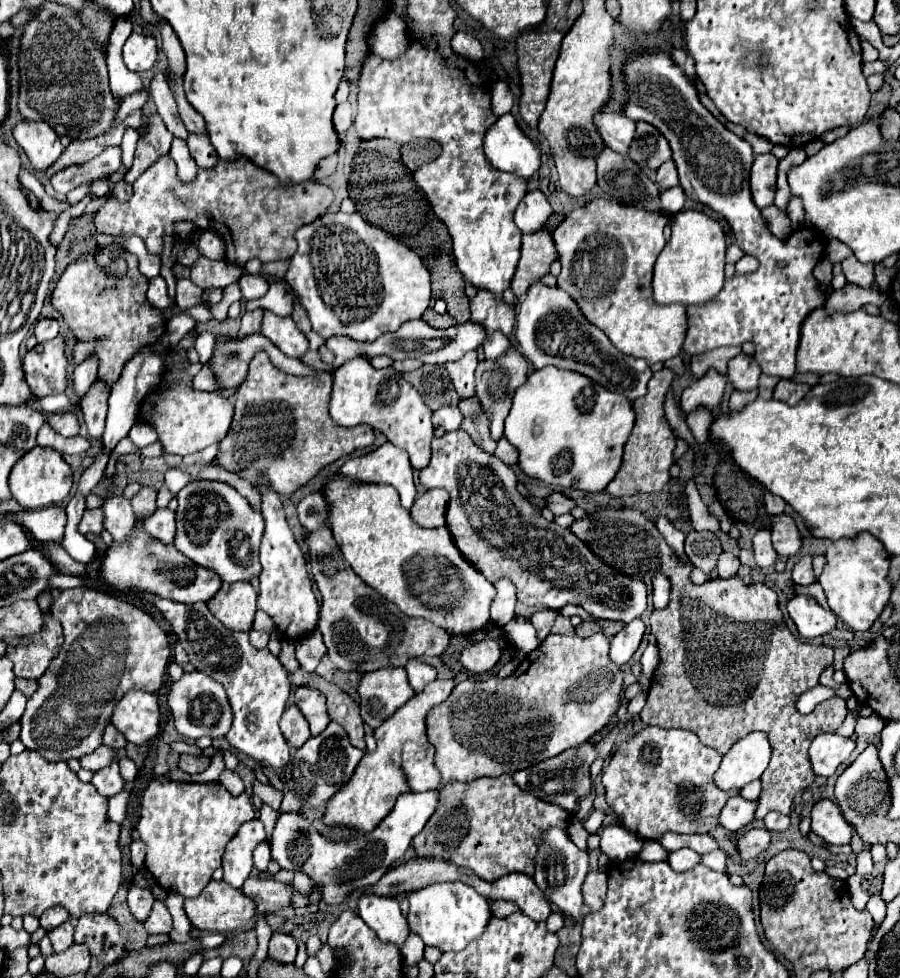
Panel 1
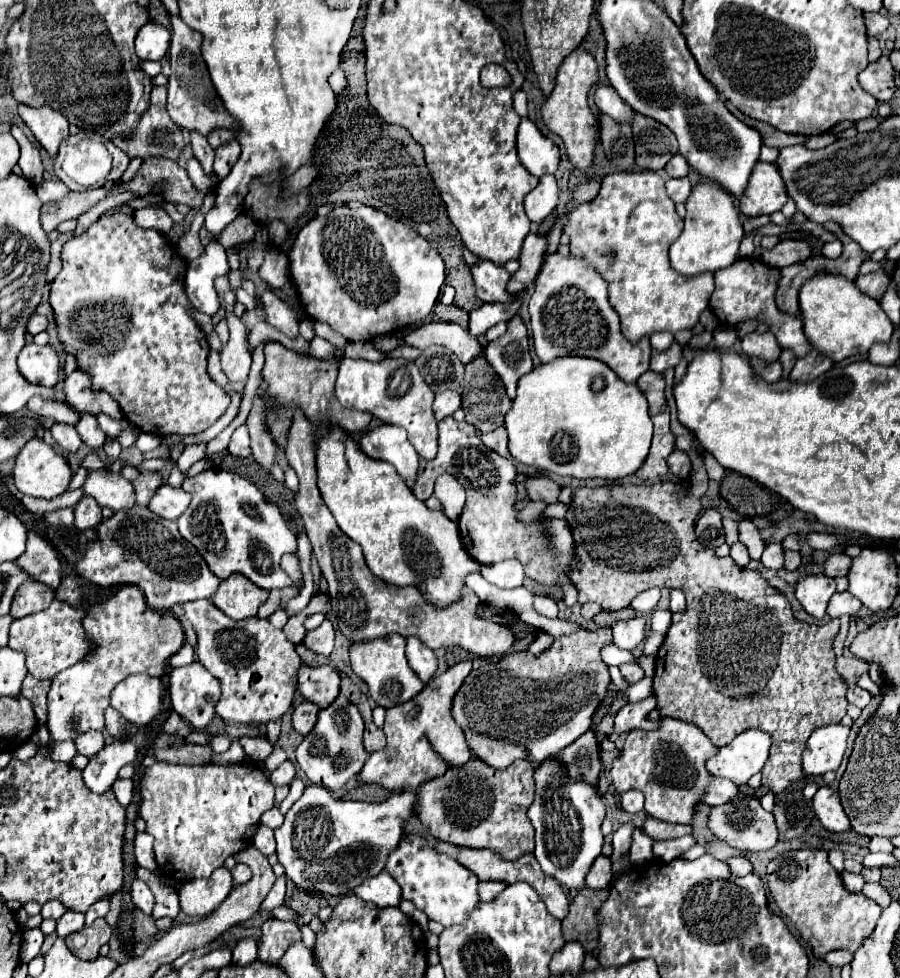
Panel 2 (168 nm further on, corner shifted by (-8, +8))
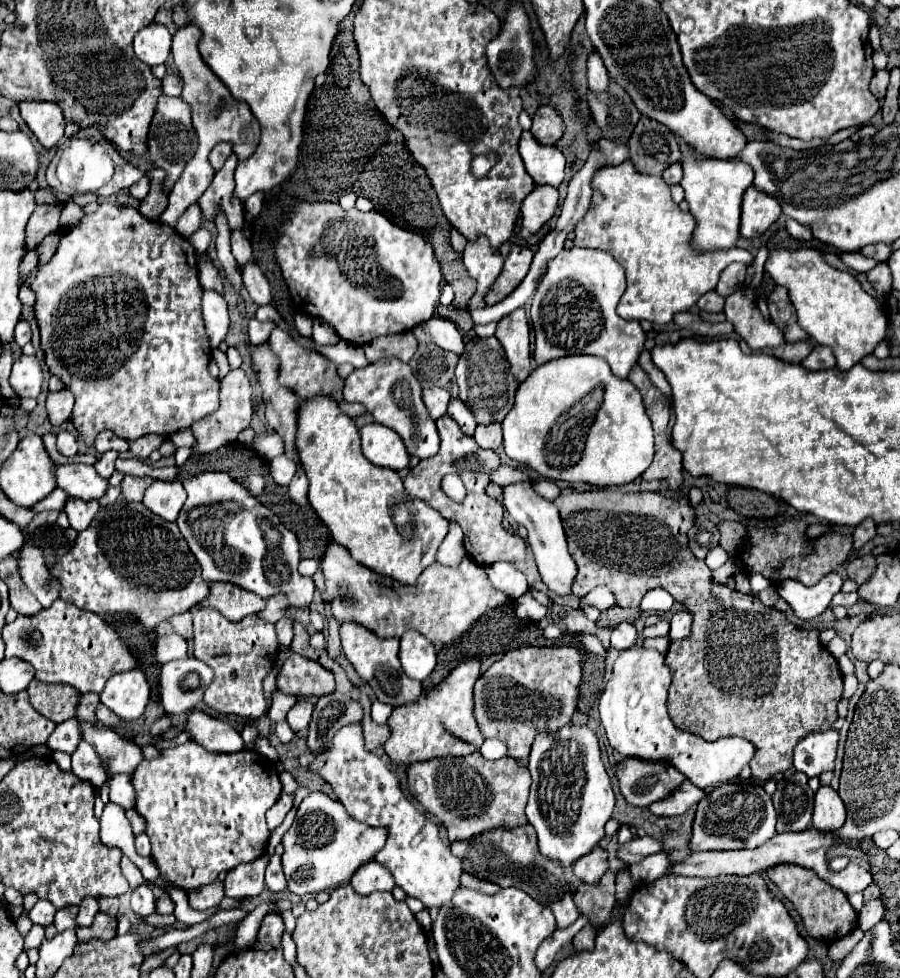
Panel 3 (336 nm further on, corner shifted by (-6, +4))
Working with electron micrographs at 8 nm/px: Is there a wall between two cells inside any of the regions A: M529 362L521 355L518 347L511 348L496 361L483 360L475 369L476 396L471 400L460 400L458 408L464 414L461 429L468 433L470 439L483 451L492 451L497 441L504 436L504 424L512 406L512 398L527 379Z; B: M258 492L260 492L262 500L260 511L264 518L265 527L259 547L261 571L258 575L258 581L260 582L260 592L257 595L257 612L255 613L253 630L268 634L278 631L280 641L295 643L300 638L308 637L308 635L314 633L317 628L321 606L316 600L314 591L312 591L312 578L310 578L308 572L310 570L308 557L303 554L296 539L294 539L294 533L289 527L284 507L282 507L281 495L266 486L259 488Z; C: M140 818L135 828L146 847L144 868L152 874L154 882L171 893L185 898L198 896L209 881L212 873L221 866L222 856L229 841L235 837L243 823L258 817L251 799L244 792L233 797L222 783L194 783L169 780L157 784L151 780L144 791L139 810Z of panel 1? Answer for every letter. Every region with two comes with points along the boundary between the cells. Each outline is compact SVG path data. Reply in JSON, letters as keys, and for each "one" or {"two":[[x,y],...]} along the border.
{"A":{"two":[[476,395],[480,409],[488,417],[488,435],[493,441]]},"B":{"two":[[257,610],[260,609],[269,617],[275,630]]},"C":"one"}

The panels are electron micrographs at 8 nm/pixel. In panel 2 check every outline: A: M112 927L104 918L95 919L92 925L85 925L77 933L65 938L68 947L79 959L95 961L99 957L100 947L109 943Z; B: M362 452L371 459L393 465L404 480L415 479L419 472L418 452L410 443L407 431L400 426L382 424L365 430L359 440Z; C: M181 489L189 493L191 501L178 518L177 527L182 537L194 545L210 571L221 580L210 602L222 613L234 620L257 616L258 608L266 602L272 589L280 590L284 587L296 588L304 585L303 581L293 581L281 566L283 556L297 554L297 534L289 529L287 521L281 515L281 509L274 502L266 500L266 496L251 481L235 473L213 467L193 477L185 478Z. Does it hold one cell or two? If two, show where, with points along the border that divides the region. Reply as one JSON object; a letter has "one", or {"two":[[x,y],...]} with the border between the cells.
{"A":"one","B":"one","C":{"two":[[221,580],[237,572],[259,588],[268,592]]}}

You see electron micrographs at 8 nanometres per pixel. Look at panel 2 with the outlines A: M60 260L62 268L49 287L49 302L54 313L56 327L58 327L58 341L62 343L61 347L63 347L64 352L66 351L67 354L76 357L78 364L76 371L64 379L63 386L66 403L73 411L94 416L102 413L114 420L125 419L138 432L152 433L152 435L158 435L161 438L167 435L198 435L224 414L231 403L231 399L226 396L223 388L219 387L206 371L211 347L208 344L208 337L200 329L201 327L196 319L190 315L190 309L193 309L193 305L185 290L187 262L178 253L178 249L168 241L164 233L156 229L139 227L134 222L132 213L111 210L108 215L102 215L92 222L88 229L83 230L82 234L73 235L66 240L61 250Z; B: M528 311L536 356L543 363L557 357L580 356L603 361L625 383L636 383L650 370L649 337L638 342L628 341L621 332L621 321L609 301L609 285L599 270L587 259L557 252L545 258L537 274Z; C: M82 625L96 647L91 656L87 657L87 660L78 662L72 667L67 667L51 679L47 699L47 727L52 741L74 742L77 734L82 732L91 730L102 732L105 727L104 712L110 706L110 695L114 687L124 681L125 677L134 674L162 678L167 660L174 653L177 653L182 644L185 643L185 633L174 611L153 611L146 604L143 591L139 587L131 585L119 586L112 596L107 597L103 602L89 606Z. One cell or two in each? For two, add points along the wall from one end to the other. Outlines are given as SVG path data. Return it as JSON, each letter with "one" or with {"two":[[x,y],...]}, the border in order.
{"A":{"two":[[78,368],[87,374],[91,390],[97,393],[103,391],[119,407],[123,418]]},"B":"one","C":"one"}

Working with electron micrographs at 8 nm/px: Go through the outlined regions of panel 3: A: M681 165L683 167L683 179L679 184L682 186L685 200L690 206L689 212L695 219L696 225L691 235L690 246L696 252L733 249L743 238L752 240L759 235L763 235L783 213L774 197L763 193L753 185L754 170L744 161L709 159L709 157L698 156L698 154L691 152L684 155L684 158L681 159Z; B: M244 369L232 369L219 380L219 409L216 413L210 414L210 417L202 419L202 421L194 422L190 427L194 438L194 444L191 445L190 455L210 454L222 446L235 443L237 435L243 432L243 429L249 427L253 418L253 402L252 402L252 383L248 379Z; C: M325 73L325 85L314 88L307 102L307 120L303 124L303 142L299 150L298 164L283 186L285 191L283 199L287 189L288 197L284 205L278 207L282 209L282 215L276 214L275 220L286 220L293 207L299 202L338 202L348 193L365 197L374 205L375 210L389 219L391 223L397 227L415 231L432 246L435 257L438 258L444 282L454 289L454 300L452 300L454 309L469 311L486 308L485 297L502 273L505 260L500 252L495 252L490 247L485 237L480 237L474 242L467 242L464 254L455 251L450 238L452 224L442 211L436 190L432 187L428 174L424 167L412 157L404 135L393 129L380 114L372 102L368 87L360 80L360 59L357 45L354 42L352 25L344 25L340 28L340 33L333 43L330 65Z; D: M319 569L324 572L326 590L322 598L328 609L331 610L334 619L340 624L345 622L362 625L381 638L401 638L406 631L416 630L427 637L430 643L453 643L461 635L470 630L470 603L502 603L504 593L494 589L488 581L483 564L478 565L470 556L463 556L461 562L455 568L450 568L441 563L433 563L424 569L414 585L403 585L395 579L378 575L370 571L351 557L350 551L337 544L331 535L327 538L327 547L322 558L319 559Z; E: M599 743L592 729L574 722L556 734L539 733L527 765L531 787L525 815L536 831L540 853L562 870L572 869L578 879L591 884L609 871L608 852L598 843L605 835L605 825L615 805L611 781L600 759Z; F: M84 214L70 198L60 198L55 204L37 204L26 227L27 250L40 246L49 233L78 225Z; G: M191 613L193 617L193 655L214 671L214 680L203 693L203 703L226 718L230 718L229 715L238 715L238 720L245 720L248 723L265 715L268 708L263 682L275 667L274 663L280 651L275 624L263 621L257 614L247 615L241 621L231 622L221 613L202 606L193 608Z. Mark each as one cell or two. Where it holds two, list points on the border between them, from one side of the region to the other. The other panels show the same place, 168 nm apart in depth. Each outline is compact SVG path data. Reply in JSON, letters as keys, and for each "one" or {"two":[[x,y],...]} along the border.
{"A":{"two":[[752,185],[744,191],[740,201],[739,234],[742,238]]},"B":"one","C":{"two":[[462,254],[461,261],[463,266],[476,281],[475,290],[468,301],[469,309]]},"D":"one","E":{"two":[[599,846],[596,846],[578,859],[571,866],[572,868]]},"F":{"two":[[67,199],[59,219],[59,224],[62,228]]},"G":"one"}

